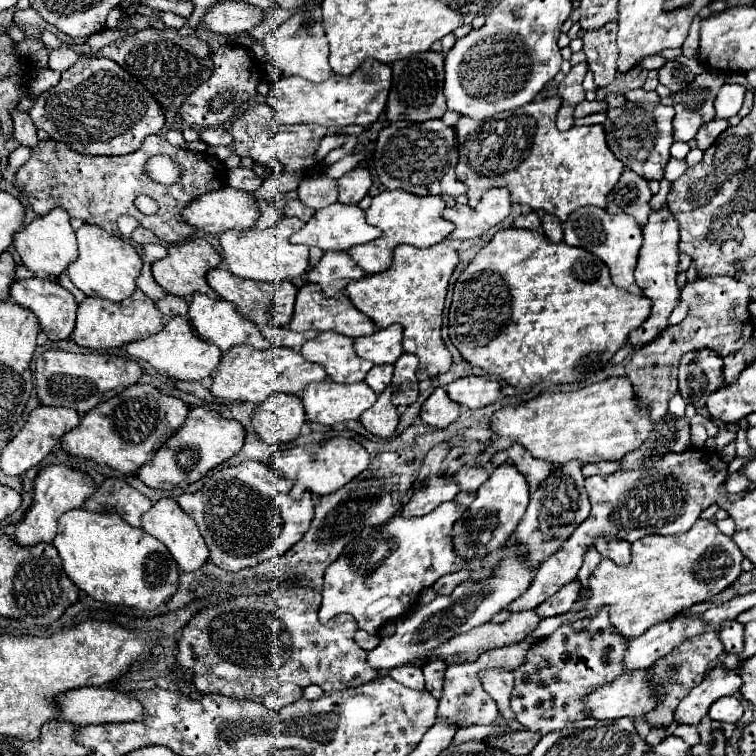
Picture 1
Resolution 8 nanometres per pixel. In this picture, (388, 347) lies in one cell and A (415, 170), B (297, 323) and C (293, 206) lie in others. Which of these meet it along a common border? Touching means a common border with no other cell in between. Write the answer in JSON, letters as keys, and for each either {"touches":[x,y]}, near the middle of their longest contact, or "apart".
{"A":"apart","B":{"touches":[366,335]},"C":"apart"}

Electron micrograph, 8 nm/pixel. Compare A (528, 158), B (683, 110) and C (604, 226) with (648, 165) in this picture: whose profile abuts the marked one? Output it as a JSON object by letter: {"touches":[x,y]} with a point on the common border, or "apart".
{"A":{"touches":[610,148]},"B":{"touches":[671,124]},"C":"apart"}

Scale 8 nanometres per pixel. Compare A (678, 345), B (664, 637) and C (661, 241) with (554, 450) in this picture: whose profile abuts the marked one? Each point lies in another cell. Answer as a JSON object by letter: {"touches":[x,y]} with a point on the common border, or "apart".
{"A":{"touches":[638,399]},"B":"apart","C":"apart"}

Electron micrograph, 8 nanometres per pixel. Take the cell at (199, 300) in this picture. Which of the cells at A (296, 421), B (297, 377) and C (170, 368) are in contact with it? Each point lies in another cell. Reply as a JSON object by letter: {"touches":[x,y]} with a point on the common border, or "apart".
{"A":"apart","B":{"touches":[248,345]},"C":{"touches":[201,337]}}

